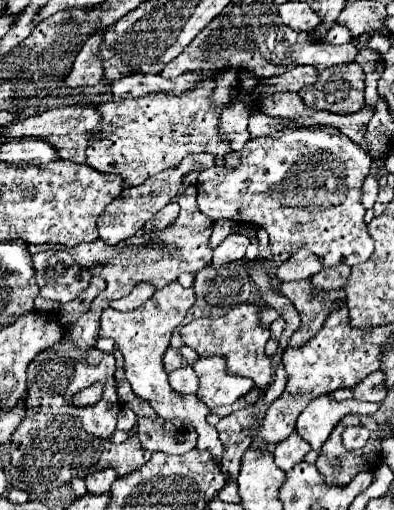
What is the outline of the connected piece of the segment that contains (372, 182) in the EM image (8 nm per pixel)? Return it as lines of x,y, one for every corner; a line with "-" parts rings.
368,176
362,184
362,206
372,208
376,202
376,194
378,194
378,180

